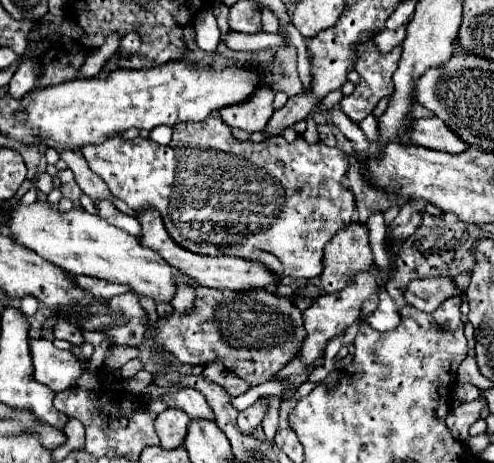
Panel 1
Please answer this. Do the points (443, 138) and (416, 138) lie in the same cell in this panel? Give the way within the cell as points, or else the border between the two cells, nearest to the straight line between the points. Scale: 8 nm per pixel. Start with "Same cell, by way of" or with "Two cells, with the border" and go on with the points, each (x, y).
Same cell, by way of (430, 138)

